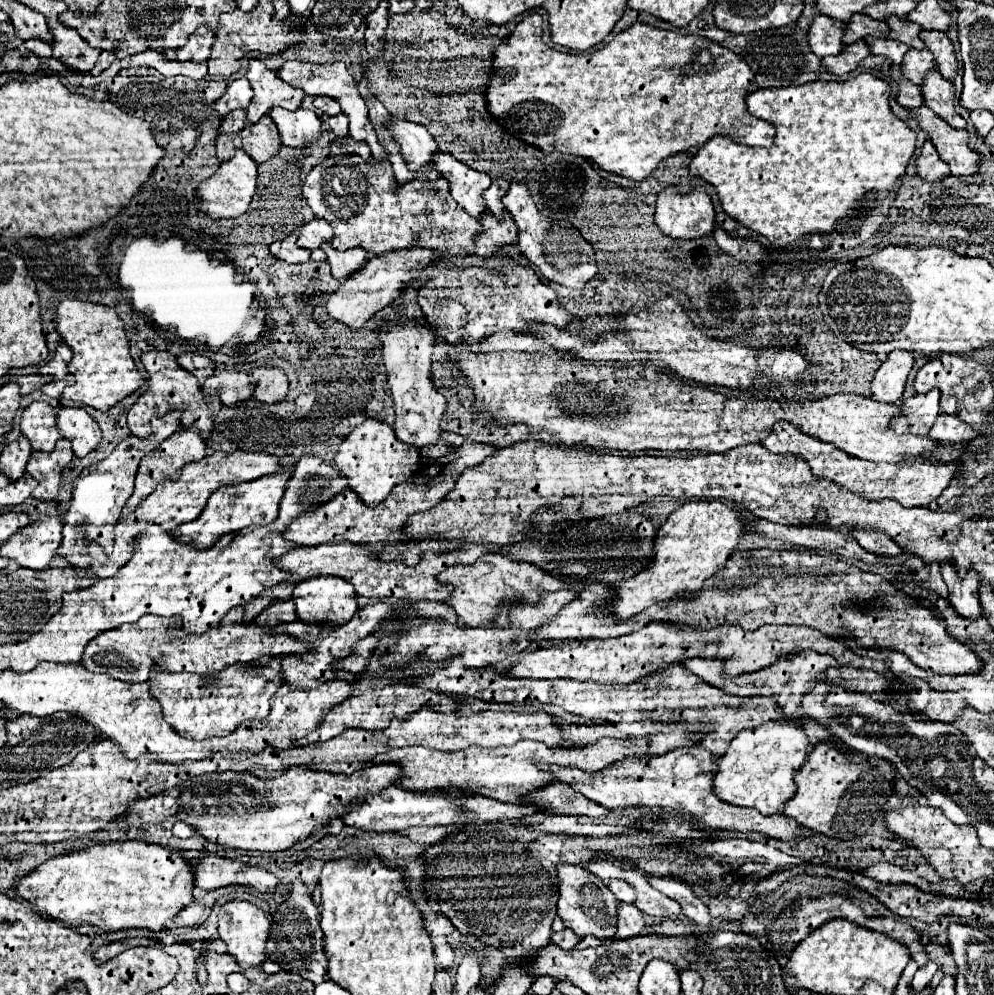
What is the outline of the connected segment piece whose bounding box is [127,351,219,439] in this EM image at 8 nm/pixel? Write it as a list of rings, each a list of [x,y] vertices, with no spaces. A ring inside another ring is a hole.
[[[147,351],[141,355],[141,361],[149,373],[149,389],[137,399],[137,403],[127,413],[127,425],[131,433],[137,437],[145,437],[151,431],[151,425],[149,425],[151,417],[165,415],[165,411],[169,409],[181,409],[183,411],[181,425],[197,427],[201,431],[201,437],[207,439],[213,429],[213,419],[219,411],[219,403],[203,393],[203,387],[199,385],[199,381],[189,371],[179,367],[177,359],[169,351]]]

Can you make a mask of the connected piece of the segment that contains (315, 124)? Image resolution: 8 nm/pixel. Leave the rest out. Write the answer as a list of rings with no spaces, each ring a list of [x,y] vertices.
[[[273,107],[269,117],[275,121],[281,141],[291,147],[305,147],[311,141],[319,137],[321,121],[313,111],[307,109],[297,109],[297,111],[287,111],[281,107]]]

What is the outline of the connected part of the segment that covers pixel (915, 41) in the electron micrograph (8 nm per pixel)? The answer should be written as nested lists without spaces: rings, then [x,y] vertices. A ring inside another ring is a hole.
[[[889,17],[887,23],[891,27],[891,35],[889,35],[891,39],[897,39],[897,41],[913,47],[913,49],[923,49],[925,47],[925,43],[921,39],[921,31],[923,31],[921,25],[913,23],[913,21],[907,21],[907,19],[899,19],[899,23],[895,25],[895,17]]]

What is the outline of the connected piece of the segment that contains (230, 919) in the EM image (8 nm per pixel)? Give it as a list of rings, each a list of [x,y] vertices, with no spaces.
[[[233,899],[223,903],[219,909],[219,937],[225,941],[227,953],[233,955],[235,961],[245,969],[257,967],[267,959],[267,951],[263,945],[269,937],[269,925],[271,921],[269,917],[265,917],[265,911],[261,907],[255,907],[251,901]]]

